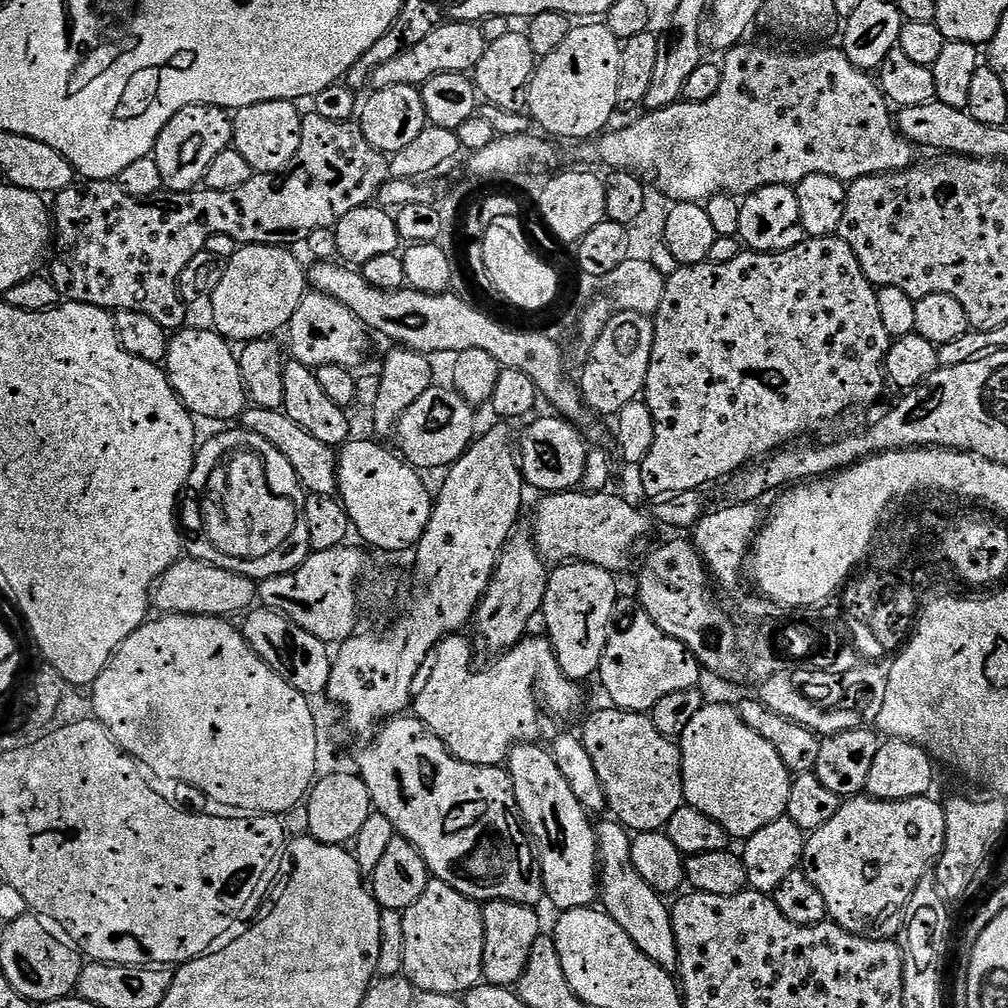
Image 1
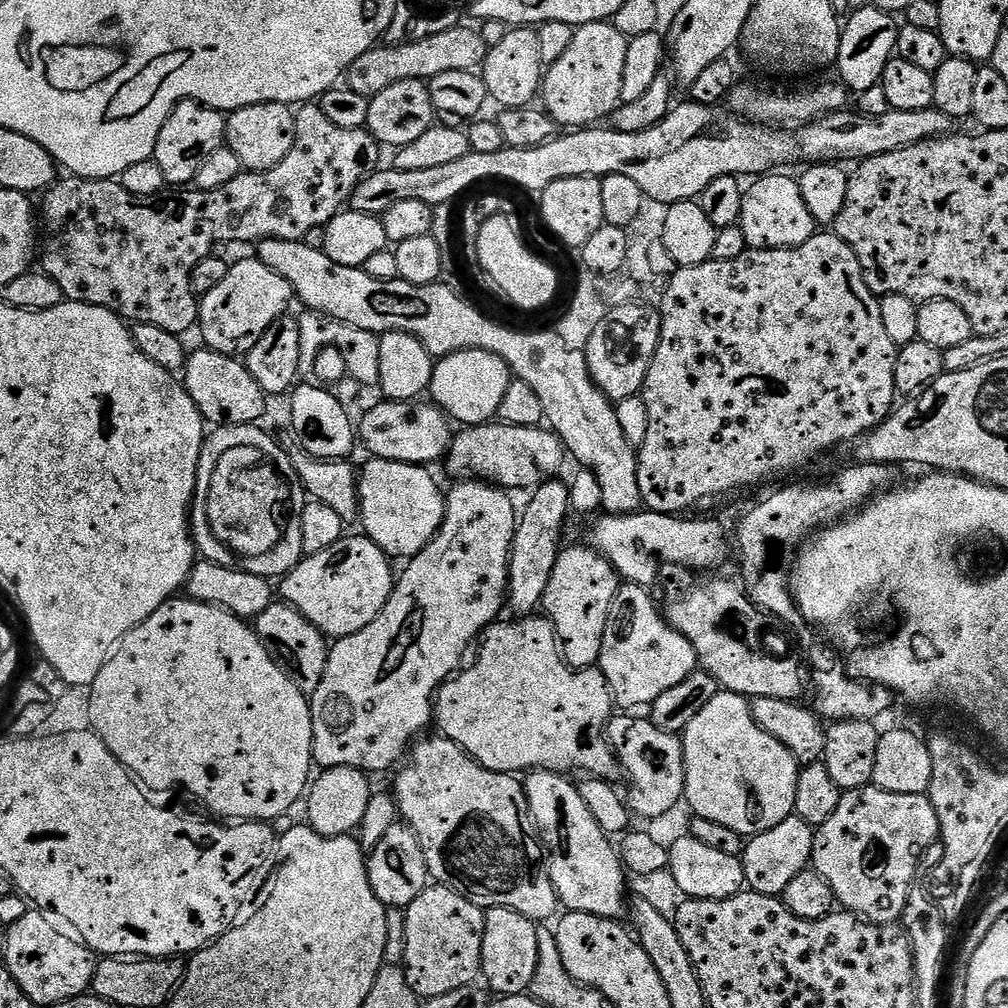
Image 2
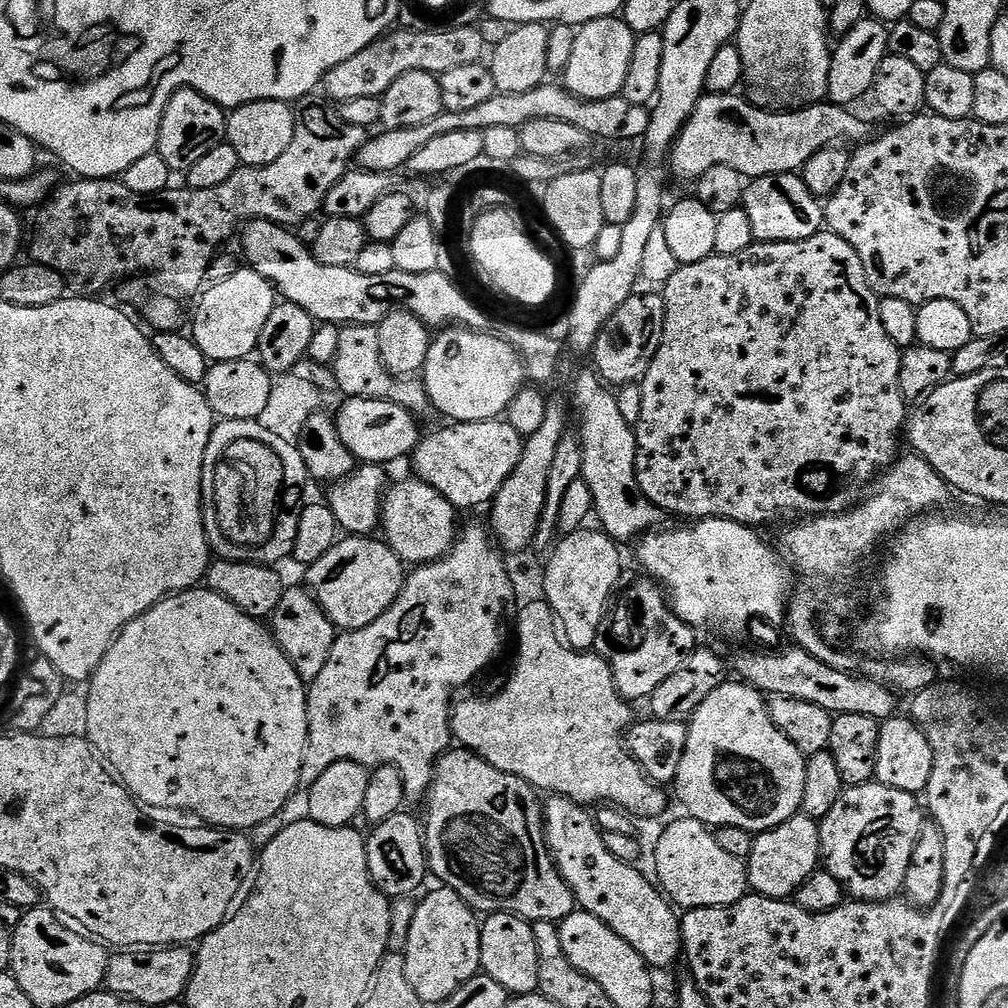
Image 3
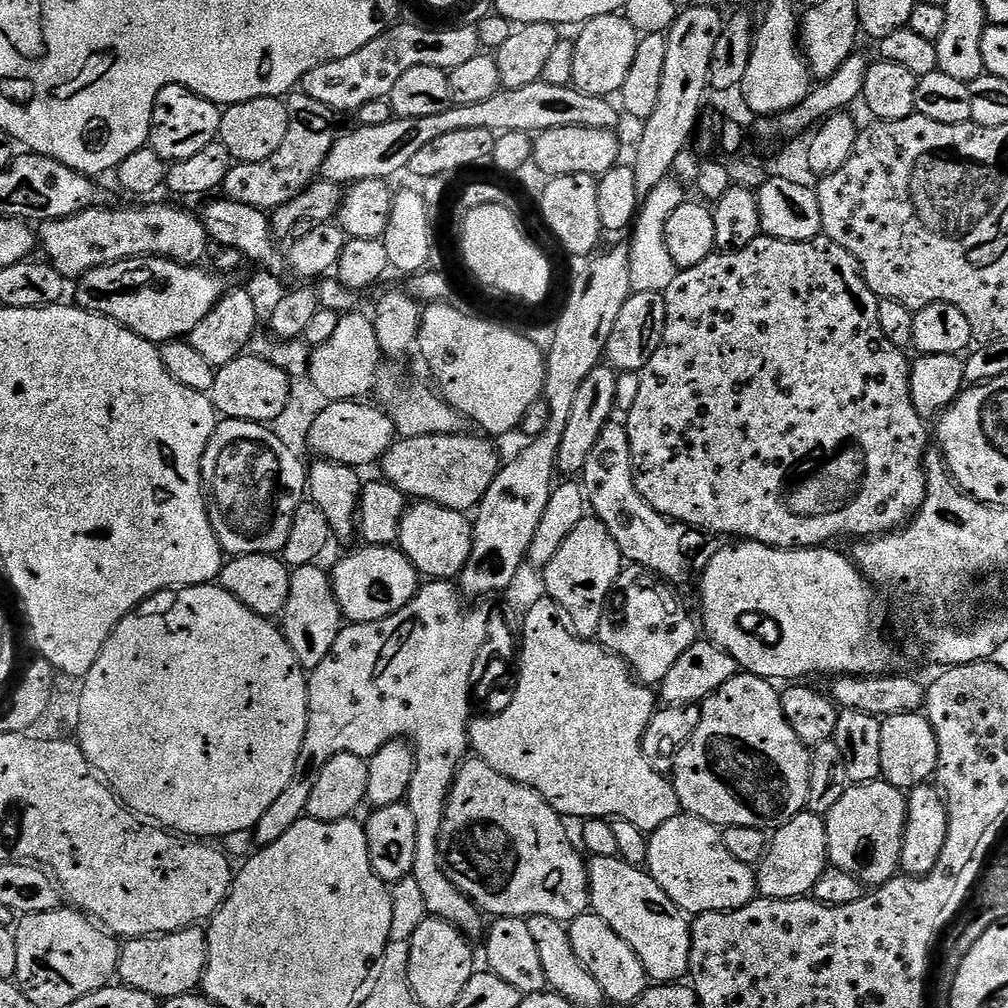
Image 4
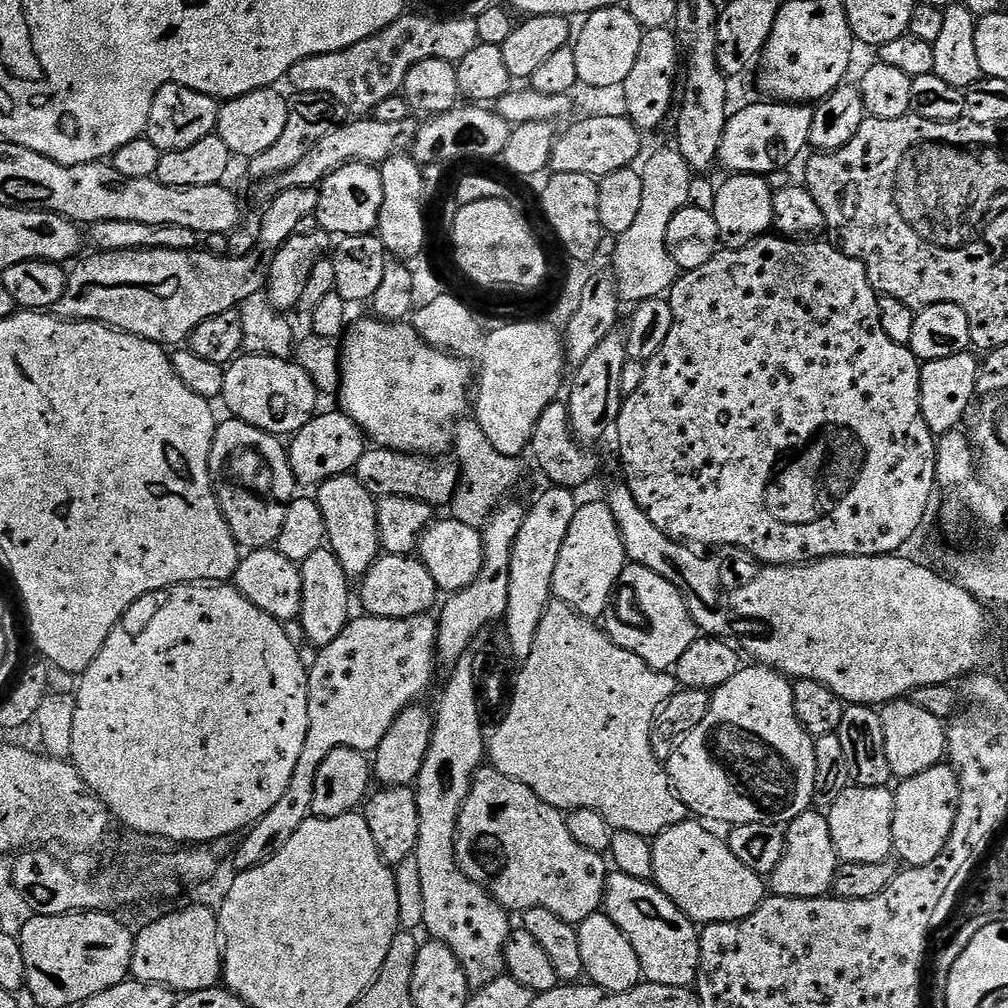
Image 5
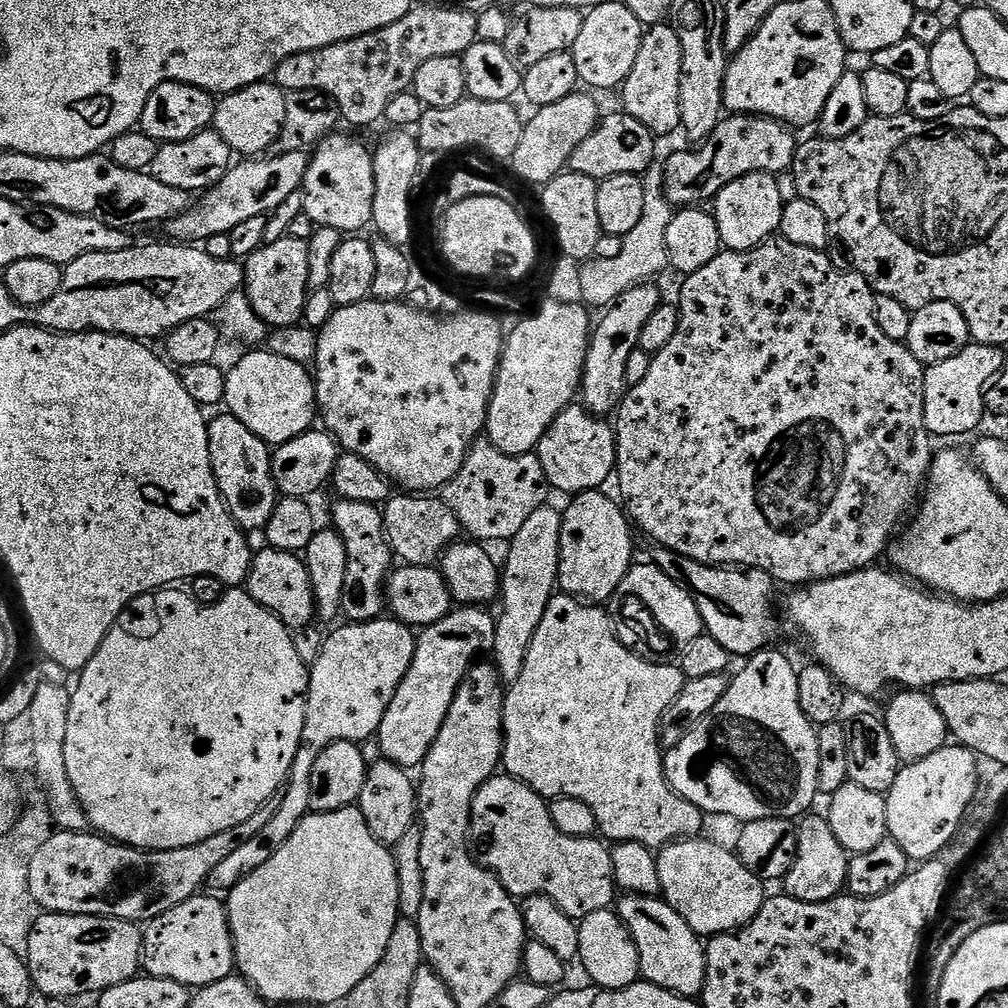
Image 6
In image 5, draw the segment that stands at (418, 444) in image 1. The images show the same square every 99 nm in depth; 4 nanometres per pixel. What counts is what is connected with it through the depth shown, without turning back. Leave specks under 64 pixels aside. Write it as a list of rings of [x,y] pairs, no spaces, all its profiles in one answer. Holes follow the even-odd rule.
[[[339,410],[323,412],[313,416],[309,424],[295,432],[287,445],[290,470],[297,485],[318,486],[335,476],[349,475],[358,466],[358,458],[362,458],[366,451],[365,434],[349,416]]]

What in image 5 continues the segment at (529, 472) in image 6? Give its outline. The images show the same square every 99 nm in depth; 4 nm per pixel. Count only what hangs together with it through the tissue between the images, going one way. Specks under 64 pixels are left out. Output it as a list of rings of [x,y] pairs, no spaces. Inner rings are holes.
[[[475,418],[461,419],[460,423],[456,425],[455,452],[463,483],[457,487],[452,499],[451,519],[462,522],[462,526],[483,529],[484,525],[488,523],[488,519],[496,513],[497,508],[505,503],[511,497],[508,495],[519,486],[520,479],[524,476],[524,468],[517,457],[498,454],[498,450],[494,450],[494,446],[490,446],[490,438],[486,438],[482,426]]]

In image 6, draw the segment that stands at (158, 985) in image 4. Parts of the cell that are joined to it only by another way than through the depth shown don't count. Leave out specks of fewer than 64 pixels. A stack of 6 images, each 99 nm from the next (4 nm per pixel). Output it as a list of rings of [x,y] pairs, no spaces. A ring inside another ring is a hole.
[[[197,894],[186,902],[166,910],[158,918],[147,921],[143,929],[144,959],[142,968],[154,978],[182,982],[190,990],[199,990],[233,975],[236,951],[228,921],[228,910],[215,895]]]

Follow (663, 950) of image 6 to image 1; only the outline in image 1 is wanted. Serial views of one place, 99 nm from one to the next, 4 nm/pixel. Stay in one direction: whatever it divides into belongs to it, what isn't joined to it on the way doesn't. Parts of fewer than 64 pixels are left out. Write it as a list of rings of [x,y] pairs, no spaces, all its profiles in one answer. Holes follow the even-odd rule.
[[[529,742],[527,744],[517,744],[511,752],[508,753],[506,761],[506,771],[508,777],[512,780],[512,789],[514,790],[514,798],[516,799],[516,809],[520,812],[521,821],[534,845],[534,855],[538,861],[540,876],[544,880],[544,895],[547,903],[552,903],[556,910],[560,912],[569,912],[575,908],[590,908],[597,903],[598,889],[600,887],[600,847],[596,841],[596,828],[594,827],[593,817],[582,806],[582,802],[578,802],[578,798],[574,798],[574,790],[570,790],[566,778],[562,774],[562,770],[558,770],[558,762],[553,758],[551,751],[547,747],[539,748],[539,743]]]

